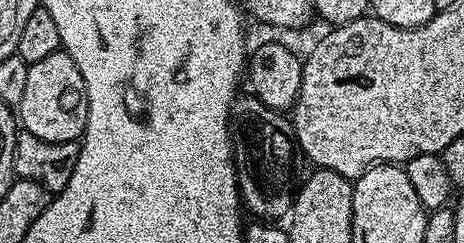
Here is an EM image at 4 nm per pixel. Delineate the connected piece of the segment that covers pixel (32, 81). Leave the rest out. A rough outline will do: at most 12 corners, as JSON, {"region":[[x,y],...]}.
{"region":[[66,52],[30,63],[17,118],[41,140],[87,127],[87,86]]}

